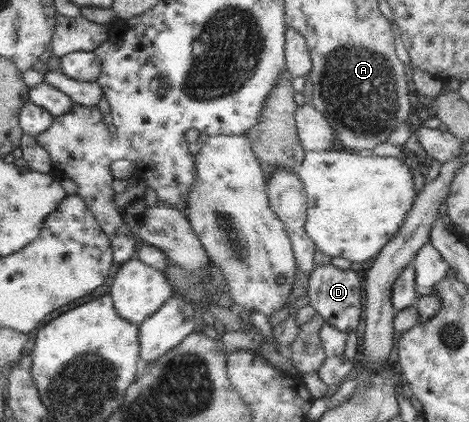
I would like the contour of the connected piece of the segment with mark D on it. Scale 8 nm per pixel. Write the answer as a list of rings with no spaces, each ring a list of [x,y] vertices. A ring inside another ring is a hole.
[[[329,263],[317,266],[309,277],[310,306],[325,322],[352,336],[356,327],[360,325],[360,315],[362,315],[362,295],[360,293],[362,293],[364,283],[360,281],[356,267],[344,270]]]

